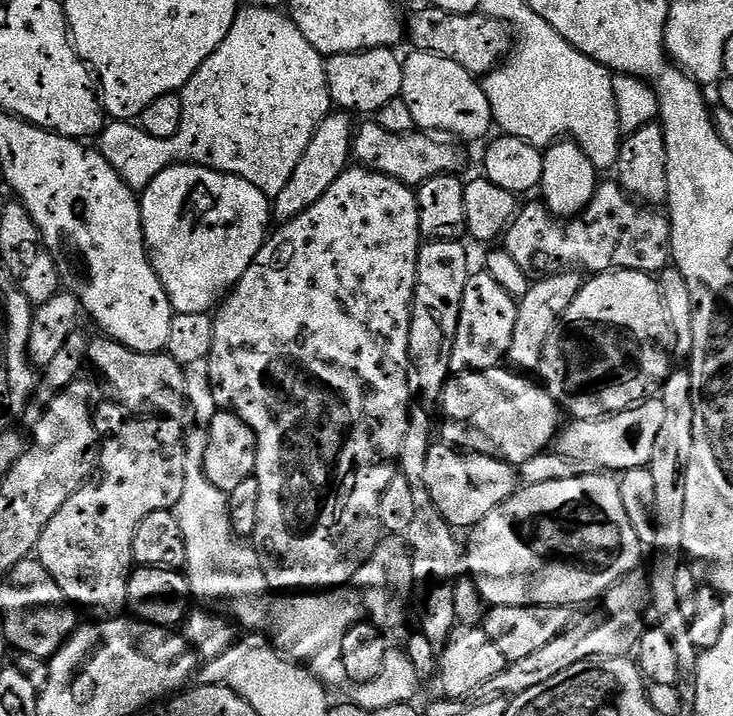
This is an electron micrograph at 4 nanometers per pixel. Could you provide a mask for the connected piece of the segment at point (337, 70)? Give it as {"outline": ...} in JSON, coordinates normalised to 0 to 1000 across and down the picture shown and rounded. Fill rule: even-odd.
{"outline":[[[512,67],[446,80],[442,96],[454,147],[476,159],[512,159],[527,142],[547,138],[551,85],[540,75],[533,67]]]}

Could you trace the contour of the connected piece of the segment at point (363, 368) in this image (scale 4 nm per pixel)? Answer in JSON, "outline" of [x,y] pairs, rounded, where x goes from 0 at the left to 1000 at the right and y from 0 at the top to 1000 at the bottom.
{"outline":[[[476,232],[461,249],[461,254],[456,254],[456,260],[450,260],[450,265],[445,265],[445,271],[439,271],[439,277],[434,277],[434,282],[428,282],[428,288],[423,288],[400,307],[386,309],[381,317],[378,324],[375,320],[360,337],[357,349],[352,349],[347,366],[341,366],[336,383],[330,383],[327,392],[314,404],[308,418],[299,426],[292,441],[292,483],[286,489],[282,506],[286,511],[286,539],[292,545],[292,561],[296,571],[325,578],[325,584],[330,584],[330,589],[336,589],[336,595],[341,595],[341,601],[347,601],[349,627],[352,628],[348,662],[352,673],[352,735],[347,735],[347,746],[341,751],[341,758],[352,774],[355,789],[363,802],[363,813],[367,821],[382,830],[424,830],[432,824],[452,824],[479,817],[483,802],[488,802],[488,796],[494,796],[494,791],[506,779],[514,763],[521,758],[521,739],[518,736],[521,690],[527,690],[527,679],[532,679],[532,673],[543,663],[540,647],[548,634],[548,617],[554,617],[557,580],[561,578],[565,568],[565,536],[559,529],[562,506],[559,500],[559,444],[562,443],[562,418],[570,388],[570,355],[573,353],[576,331],[566,267],[546,251],[532,249],[527,243],[506,240],[502,235],[490,232]]]}

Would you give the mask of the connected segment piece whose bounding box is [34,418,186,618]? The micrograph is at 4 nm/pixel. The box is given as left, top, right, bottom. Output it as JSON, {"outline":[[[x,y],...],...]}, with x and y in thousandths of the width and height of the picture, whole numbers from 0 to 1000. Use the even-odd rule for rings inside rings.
{"outline":[[[175,584],[165,592],[147,598],[147,616],[141,616],[134,631],[134,647],[123,669],[95,696],[90,696],[85,712],[68,723],[57,751],[52,751],[46,777],[79,813],[79,824],[90,830],[93,842],[105,851],[121,849],[138,855],[142,863],[158,863],[175,849],[175,814],[183,792],[183,746],[188,733],[216,712],[239,711],[248,696],[248,679],[254,673],[254,640],[251,638],[252,599],[240,584]]]}

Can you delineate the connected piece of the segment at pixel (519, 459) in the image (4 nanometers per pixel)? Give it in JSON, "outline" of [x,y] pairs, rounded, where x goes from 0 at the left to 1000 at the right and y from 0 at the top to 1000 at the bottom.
{"outline":[[[692,513],[670,514],[656,520],[630,520],[618,524],[600,553],[598,574],[606,580],[606,594],[598,603],[604,619],[614,620],[636,631],[651,631],[675,642],[689,642],[692,648],[708,651],[723,640],[738,635],[754,624],[759,606],[767,596],[767,571],[750,556],[741,535]]]}

